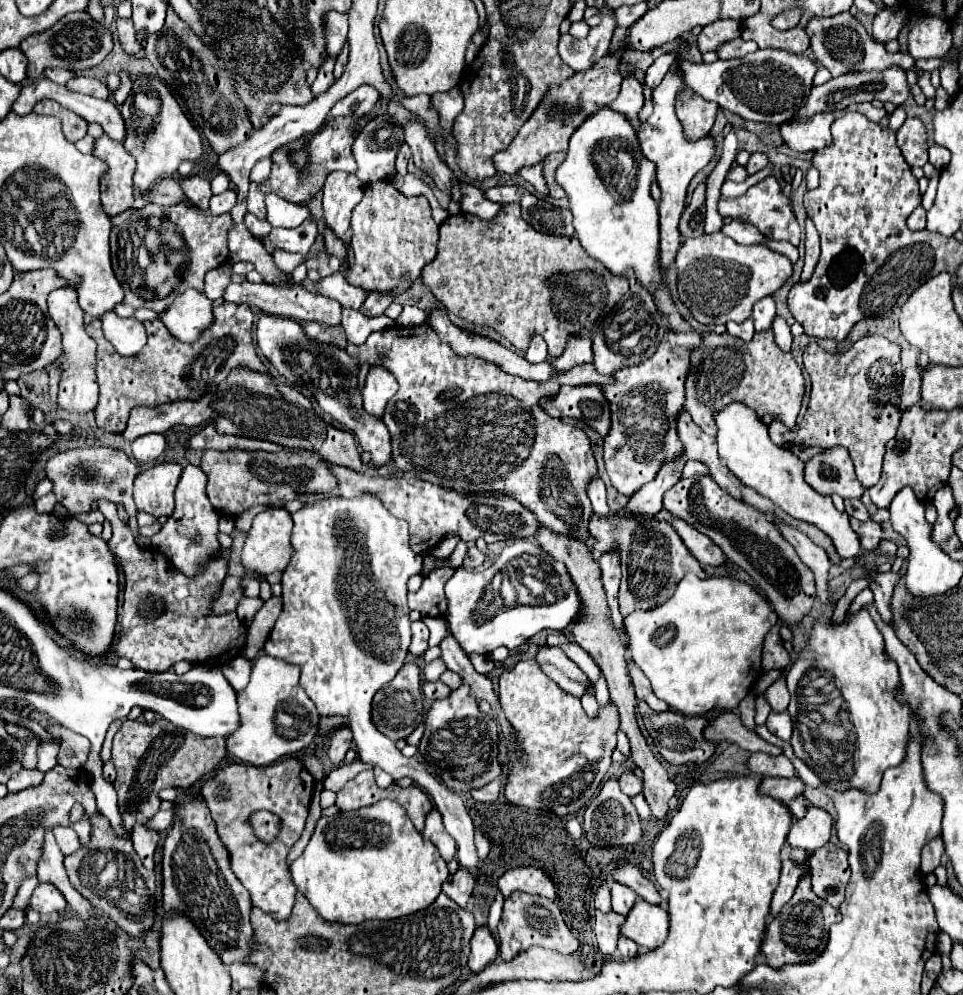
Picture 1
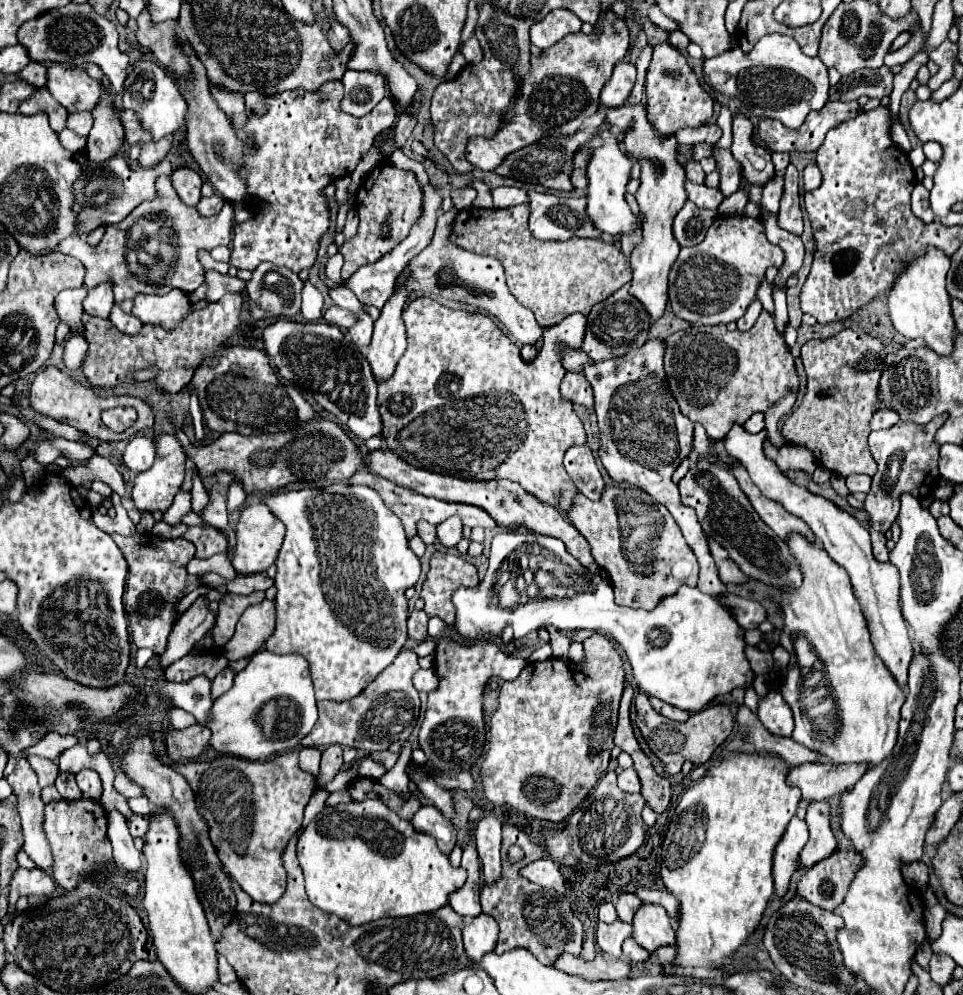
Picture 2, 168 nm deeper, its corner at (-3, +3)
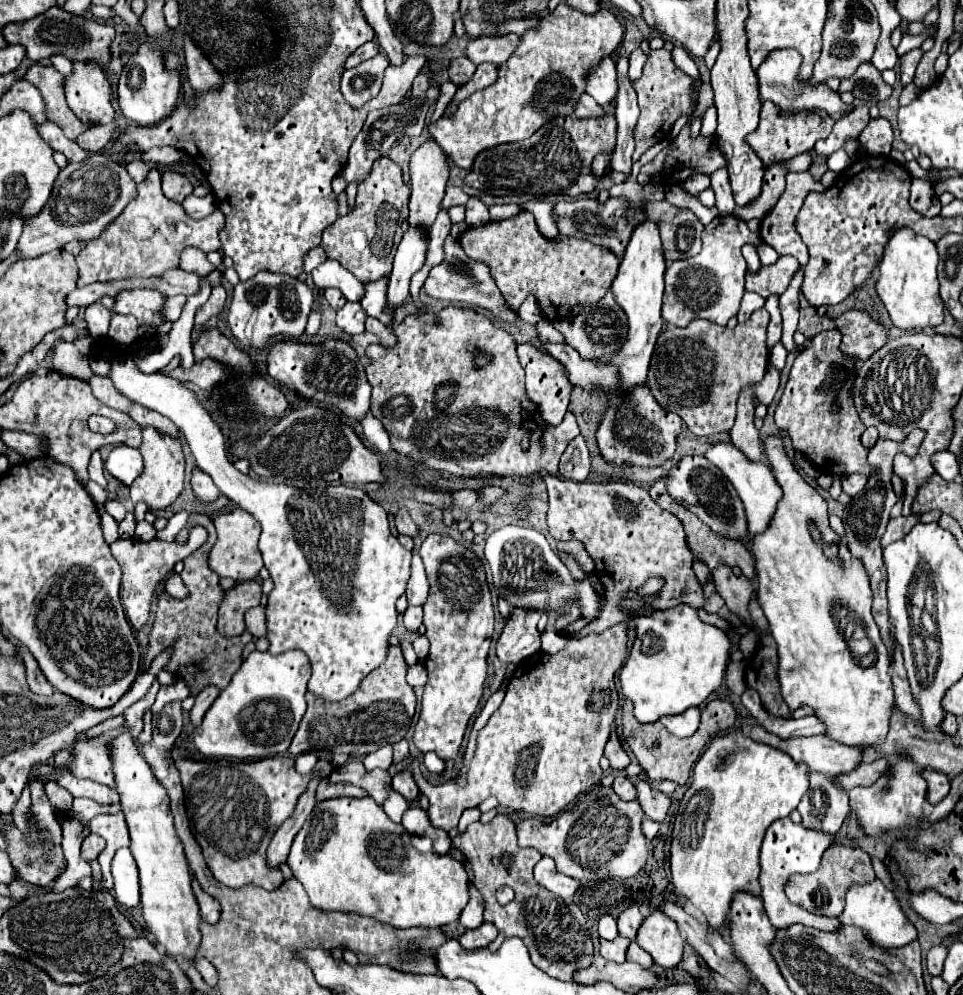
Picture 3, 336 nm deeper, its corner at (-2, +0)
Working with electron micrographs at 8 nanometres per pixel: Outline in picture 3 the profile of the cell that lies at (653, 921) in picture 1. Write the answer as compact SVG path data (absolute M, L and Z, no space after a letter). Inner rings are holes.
M654 911L642 921L636 943L652 955L656 965L664 969L676 967L682 959L684 937L680 935L676 923L662 911Z

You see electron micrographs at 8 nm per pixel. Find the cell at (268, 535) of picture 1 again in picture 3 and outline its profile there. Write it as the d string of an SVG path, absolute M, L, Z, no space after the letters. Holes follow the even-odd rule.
M234 509L230 513L222 513L214 517L214 525L218 531L218 541L210 551L210 567L220 573L220 577L230 577L234 581L248 581L254 579L252 575L258 575L258 571L264 567L262 553L258 549L258 539L260 539L260 525L250 513L244 509Z

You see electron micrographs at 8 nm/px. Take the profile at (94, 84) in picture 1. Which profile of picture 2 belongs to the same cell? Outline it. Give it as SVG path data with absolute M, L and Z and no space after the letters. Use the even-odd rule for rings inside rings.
M49 64L45 86L69 114L93 110L101 96L99 80L89 78L81 68L63 68L61 64Z

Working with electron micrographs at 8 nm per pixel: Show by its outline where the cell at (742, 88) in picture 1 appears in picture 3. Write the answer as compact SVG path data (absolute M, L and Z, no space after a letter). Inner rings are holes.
M776 49L768 53L766 61L756 69L758 77L758 89L760 89L760 101L770 101L780 109L780 115L784 117L794 117L802 111L812 111L812 109L824 109L828 113L838 113L838 111L852 111L852 105L842 103L840 95L832 91L826 83L812 85L808 79L798 79L802 67L802 55L796 49Z

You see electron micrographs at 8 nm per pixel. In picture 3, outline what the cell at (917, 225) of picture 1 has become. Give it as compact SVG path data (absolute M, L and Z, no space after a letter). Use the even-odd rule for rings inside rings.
M912 179L910 187L910 207L916 209L924 217L940 215L942 203L932 191L932 183L928 179Z

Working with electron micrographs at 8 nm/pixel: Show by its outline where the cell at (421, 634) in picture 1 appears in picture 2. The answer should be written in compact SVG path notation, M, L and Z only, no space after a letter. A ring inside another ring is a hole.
M413 610L409 620L407 620L407 630L409 638L415 642L423 642L427 638L427 620L429 616L423 610Z

